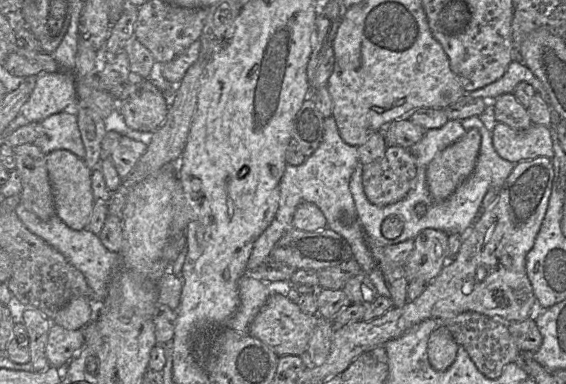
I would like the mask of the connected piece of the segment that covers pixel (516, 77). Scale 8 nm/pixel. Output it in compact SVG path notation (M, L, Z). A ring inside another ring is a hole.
M514 59L500 79L477 90L466 92L466 94L494 101L502 94L513 93L520 82L527 82L533 86L535 91L549 104L549 97L543 84L520 59Z

